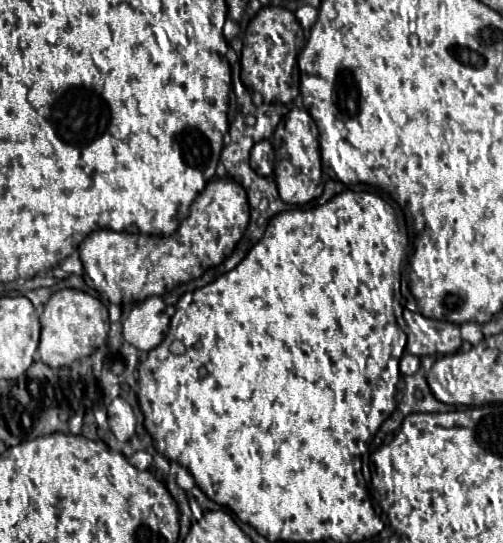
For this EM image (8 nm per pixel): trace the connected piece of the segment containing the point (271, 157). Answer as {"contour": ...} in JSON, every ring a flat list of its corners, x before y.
{"contour":[[259,141,257,145,253,145,251,149,251,167,261,175,261,177,269,177,273,173,273,165,275,165,275,153,271,143]]}

